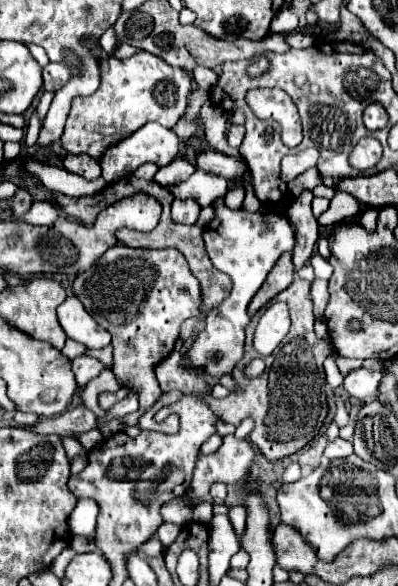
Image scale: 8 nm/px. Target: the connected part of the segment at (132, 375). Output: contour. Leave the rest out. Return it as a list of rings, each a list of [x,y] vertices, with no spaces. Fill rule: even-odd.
[[[116,244],[90,270],[76,276],[74,294],[86,312],[110,332],[114,346],[110,370],[124,388],[138,394],[140,402],[140,410],[97,427],[108,438],[120,432],[123,424],[136,426],[136,418],[160,398],[154,368],[174,350],[182,322],[198,314],[200,286],[180,250],[138,250]]]

